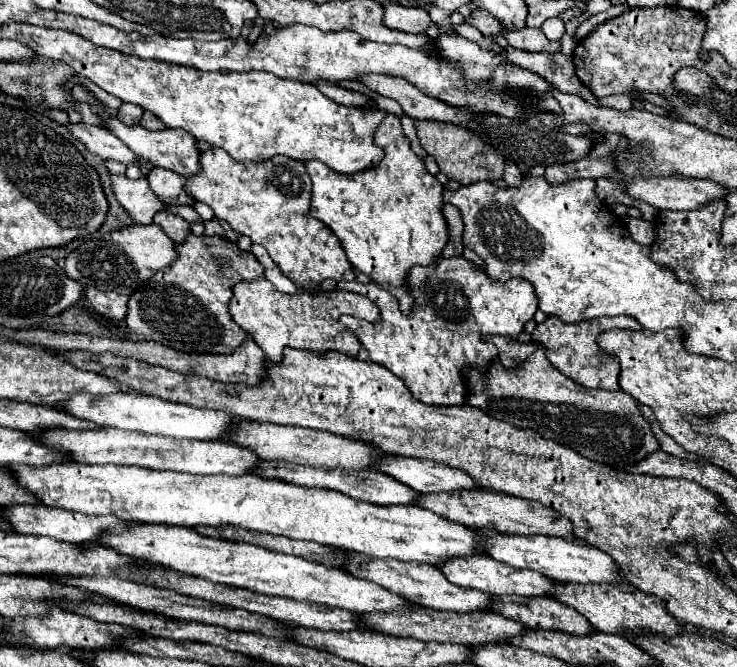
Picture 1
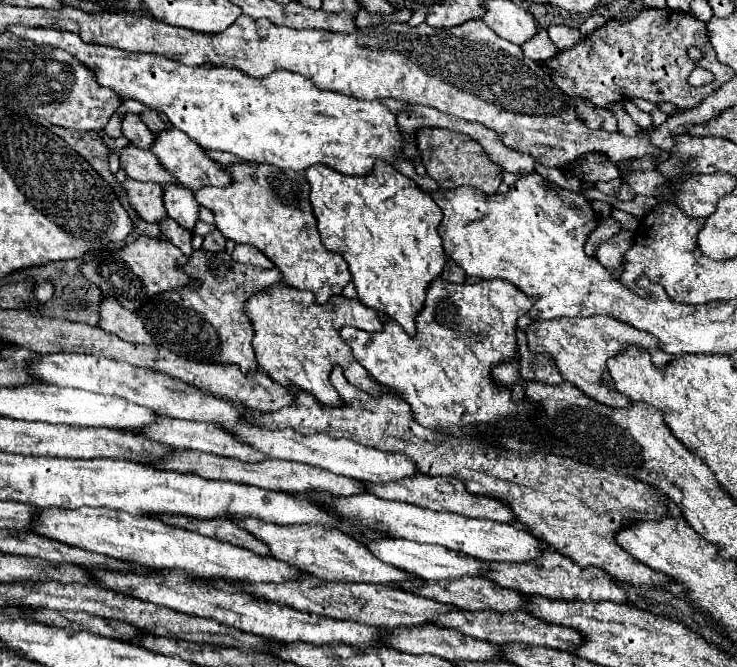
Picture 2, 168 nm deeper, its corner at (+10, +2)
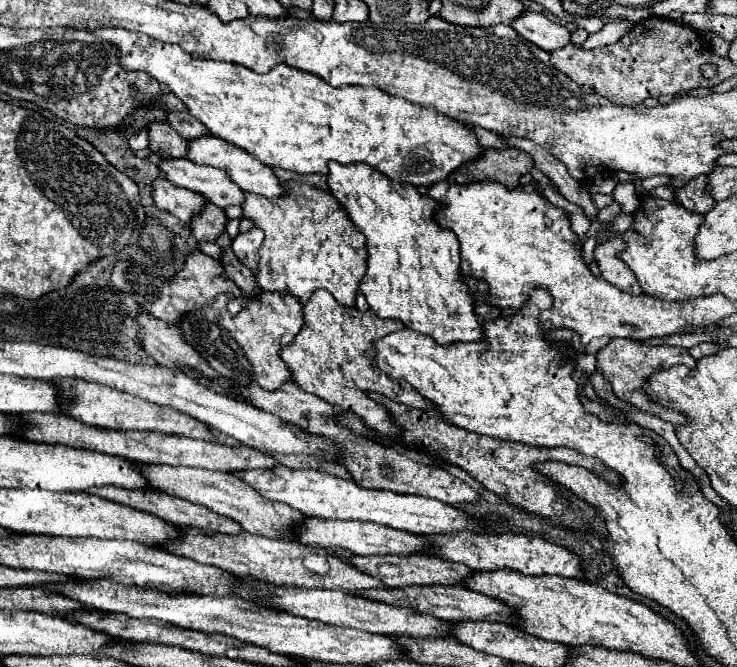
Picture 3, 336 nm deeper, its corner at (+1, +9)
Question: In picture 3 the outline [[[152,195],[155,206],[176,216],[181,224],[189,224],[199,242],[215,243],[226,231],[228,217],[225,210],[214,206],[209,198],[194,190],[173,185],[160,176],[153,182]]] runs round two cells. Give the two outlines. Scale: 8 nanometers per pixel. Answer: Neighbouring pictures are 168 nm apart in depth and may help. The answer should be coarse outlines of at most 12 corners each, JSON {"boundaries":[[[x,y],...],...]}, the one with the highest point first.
{"boundaries":[[[163,176],[153,182],[155,206],[191,224],[209,204]],[[209,202],[189,224],[199,242],[215,243],[226,231],[225,210]]]}

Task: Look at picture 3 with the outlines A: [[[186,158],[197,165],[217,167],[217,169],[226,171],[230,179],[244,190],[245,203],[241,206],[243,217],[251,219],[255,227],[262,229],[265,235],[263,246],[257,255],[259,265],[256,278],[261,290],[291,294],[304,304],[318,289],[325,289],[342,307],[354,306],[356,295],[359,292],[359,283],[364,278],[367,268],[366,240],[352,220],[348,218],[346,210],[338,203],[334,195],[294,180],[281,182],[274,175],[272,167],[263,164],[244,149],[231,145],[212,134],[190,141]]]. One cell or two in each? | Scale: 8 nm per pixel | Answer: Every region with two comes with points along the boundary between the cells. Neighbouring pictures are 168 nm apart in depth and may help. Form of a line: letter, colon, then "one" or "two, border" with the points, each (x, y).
A: two, border (283, 182), (284, 191), (279, 196), (266, 197), (250, 191), (245, 192)

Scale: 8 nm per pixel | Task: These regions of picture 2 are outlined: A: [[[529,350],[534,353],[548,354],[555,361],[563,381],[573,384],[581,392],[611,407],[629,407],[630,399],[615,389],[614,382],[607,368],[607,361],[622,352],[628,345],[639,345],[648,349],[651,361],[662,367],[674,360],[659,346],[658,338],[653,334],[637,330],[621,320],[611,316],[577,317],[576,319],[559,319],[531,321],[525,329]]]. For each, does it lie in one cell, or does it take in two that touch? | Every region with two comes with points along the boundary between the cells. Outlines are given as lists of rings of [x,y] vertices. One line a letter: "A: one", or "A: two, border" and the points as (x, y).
A: one

